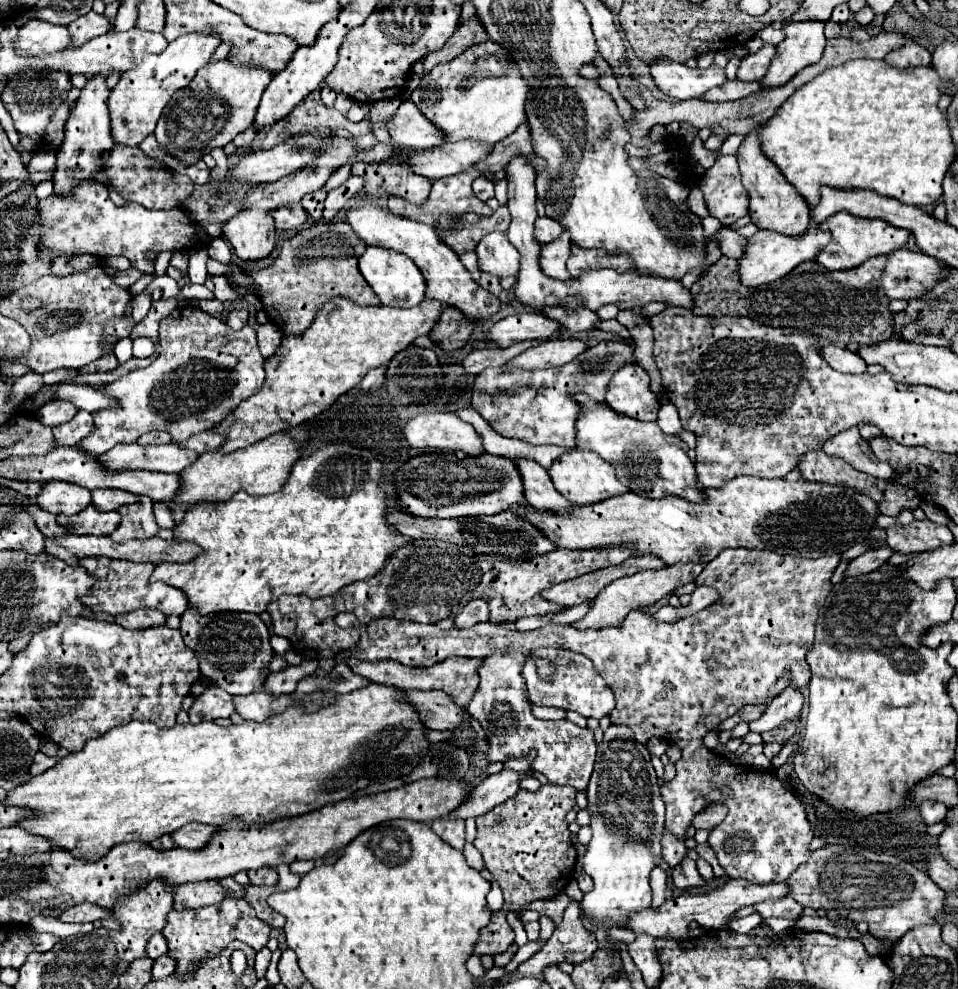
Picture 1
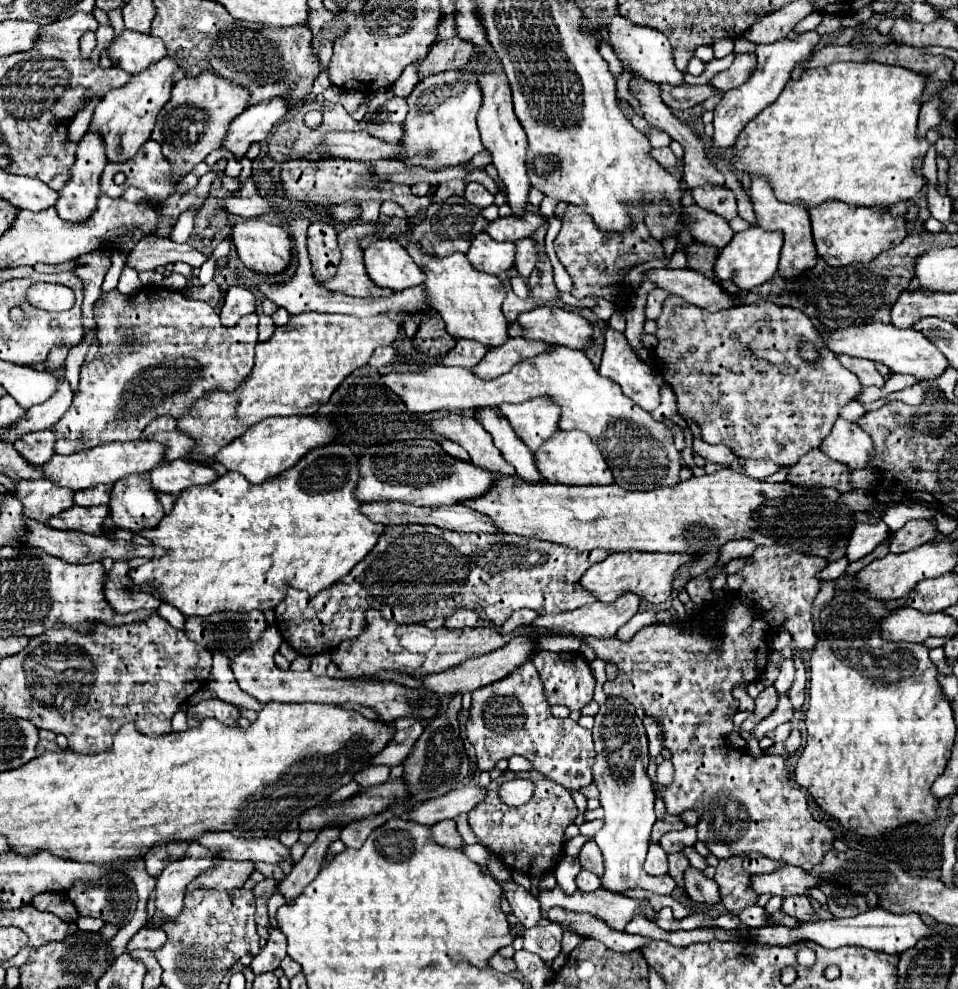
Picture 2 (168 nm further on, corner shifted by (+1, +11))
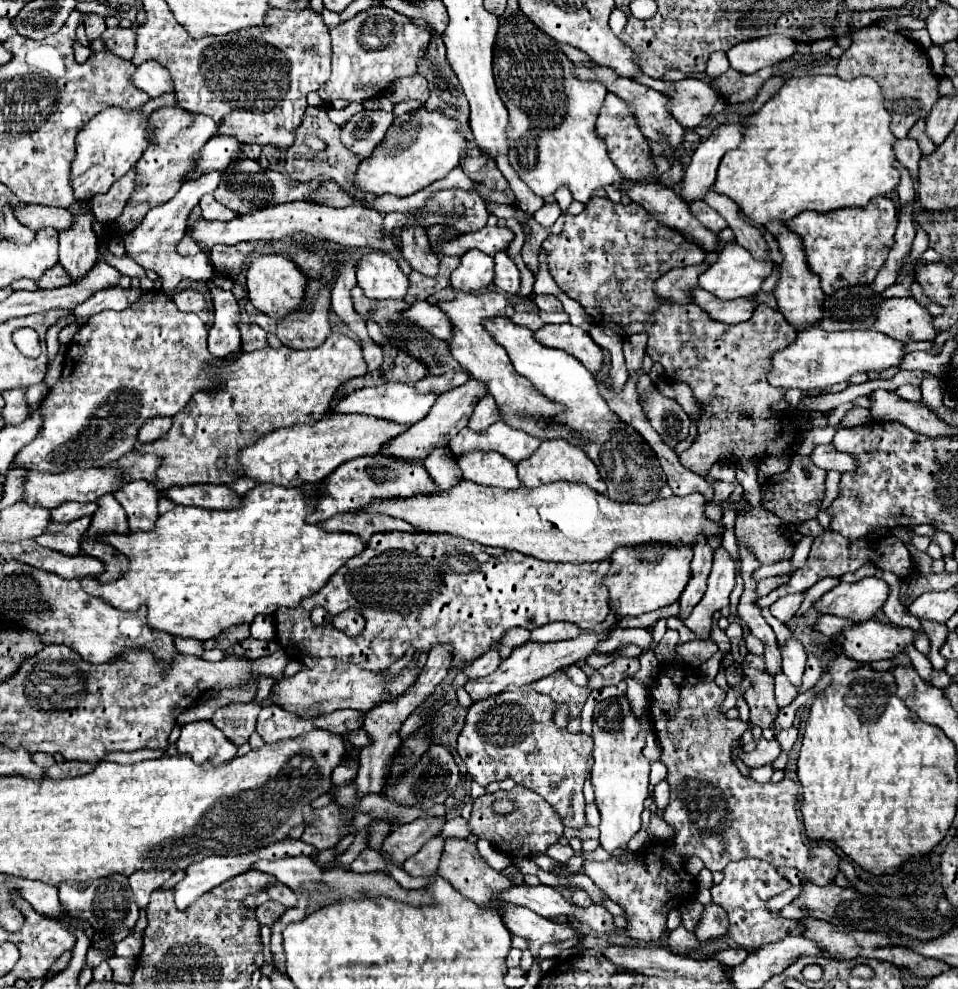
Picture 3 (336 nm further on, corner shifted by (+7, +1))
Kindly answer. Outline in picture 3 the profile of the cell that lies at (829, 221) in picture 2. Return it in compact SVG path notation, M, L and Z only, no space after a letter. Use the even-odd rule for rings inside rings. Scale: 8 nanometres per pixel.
M873 198L865 208L841 208L827 214L801 212L785 226L801 236L805 260L813 274L821 278L821 288L829 296L833 290L857 284L871 284L881 266L887 260L891 246L895 244L897 228L897 208L891 198Z

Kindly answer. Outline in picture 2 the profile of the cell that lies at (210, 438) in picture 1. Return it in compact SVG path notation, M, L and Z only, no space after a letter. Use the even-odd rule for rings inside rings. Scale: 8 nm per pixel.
M173 430L173 432L159 432L155 436L151 436L151 440L157 440L161 444L167 446L167 454L165 454L165 462L169 460L177 460L177 458L185 458L191 454L191 450L195 448L195 440L181 432L181 430Z

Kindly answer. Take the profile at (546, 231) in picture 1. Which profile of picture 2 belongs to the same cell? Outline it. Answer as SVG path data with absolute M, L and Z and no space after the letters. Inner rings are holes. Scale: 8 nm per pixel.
M527 212L523 218L511 218L511 216L509 218L497 218L487 226L485 232L499 242L505 242L505 240L517 242L521 238L531 236L537 228L541 228L545 224L547 224L547 216Z

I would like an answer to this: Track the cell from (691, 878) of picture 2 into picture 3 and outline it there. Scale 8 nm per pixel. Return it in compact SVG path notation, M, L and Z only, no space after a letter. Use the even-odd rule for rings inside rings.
M711 904L705 908L703 918L695 930L695 936L699 942L711 942L725 936L727 928L729 928L729 922L727 922L725 910L721 910L721 906L717 904Z

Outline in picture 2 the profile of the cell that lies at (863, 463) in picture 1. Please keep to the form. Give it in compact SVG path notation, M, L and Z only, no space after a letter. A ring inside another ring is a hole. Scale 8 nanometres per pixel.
M837 418L835 428L827 440L823 440L821 450L837 462L843 462L851 468L863 468L873 456L873 440L855 422Z

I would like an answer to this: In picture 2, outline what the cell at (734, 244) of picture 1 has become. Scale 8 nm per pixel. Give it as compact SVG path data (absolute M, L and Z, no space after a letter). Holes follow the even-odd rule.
M695 204L681 210L681 220L687 224L687 228L695 240L699 240L707 246L715 246L719 250L725 248L735 234L725 218L711 214L709 210L703 210Z

